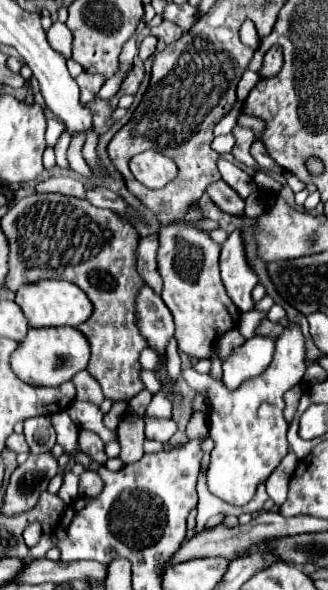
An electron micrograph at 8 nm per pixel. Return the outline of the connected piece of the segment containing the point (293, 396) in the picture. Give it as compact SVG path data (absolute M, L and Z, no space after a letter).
M296 385L294 389L290 389L286 395L284 395L284 401L286 401L286 409L284 409L284 417L286 417L286 421L290 423L292 419L294 419L294 415L296 415L296 409L298 409L298 401L300 401L300 397L302 397L302 385Z

